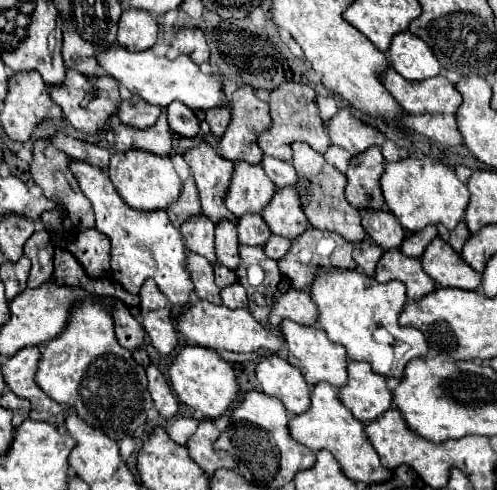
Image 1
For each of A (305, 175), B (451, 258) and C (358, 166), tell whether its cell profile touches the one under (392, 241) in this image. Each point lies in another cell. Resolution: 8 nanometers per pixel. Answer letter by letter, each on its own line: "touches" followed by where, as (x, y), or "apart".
A: touches (362, 224)
B: apart
C: touches (373, 209)

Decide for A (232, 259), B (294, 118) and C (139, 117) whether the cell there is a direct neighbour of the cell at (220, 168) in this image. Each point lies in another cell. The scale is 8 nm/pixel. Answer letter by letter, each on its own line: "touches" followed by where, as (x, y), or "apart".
A: touches (227, 219)
B: apart
C: apart

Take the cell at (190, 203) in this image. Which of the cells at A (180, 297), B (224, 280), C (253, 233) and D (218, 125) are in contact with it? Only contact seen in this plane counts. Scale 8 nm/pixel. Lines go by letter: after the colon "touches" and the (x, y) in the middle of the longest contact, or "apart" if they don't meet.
A: touches (170, 221)
B: apart
C: apart
D: apart

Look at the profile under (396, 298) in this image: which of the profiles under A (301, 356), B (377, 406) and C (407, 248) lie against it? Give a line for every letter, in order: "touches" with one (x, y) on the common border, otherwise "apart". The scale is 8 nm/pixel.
A: touches (334, 341)
B: touches (370, 366)
C: apart

